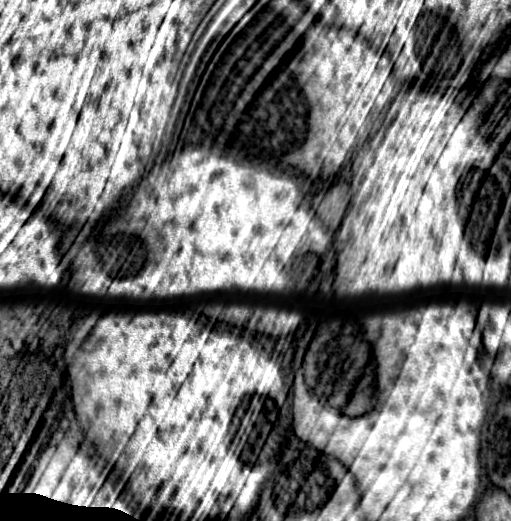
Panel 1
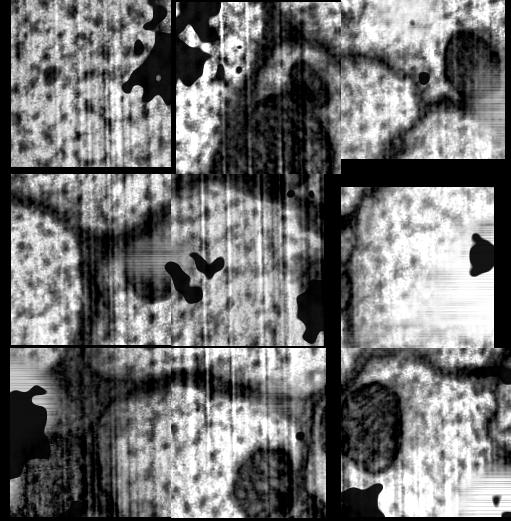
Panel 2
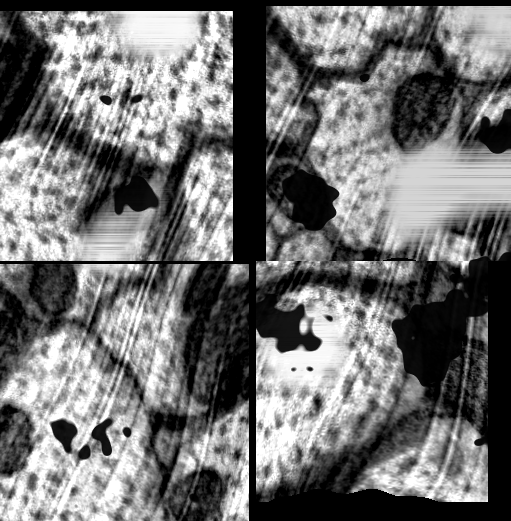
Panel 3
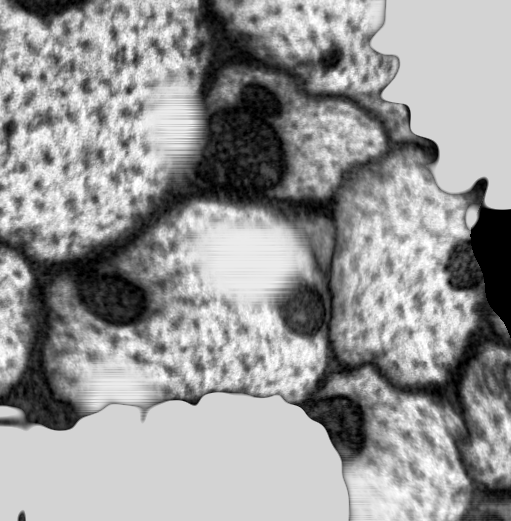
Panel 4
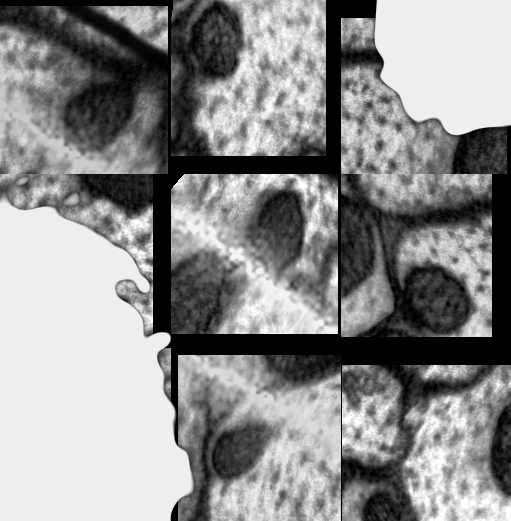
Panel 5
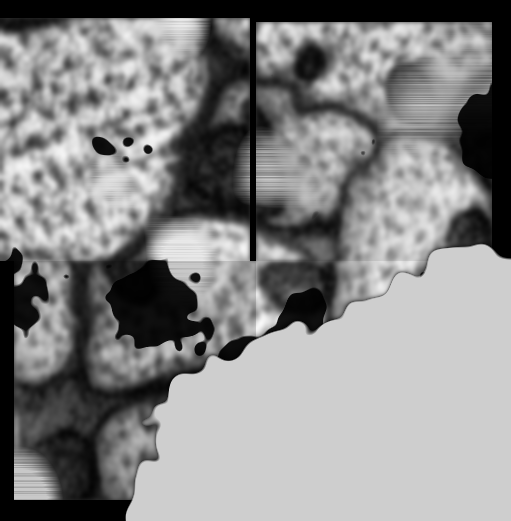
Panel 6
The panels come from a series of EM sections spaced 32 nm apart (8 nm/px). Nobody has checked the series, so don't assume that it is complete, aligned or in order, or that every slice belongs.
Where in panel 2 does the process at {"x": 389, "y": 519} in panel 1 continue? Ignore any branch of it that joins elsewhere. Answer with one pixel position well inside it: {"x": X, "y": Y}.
{"x": 381, "y": 460}

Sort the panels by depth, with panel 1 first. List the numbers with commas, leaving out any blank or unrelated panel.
1, 2, 5, 4, 3, 6

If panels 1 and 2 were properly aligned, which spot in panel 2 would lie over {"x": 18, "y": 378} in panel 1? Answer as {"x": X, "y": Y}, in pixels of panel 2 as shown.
{"x": 47, "y": 465}

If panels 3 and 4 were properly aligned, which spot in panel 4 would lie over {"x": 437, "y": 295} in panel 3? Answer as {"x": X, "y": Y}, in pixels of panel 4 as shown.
{"x": 39, "y": 411}

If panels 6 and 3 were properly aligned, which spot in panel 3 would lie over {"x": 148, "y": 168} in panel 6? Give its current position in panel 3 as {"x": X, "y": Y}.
{"x": 73, "y": 68}

